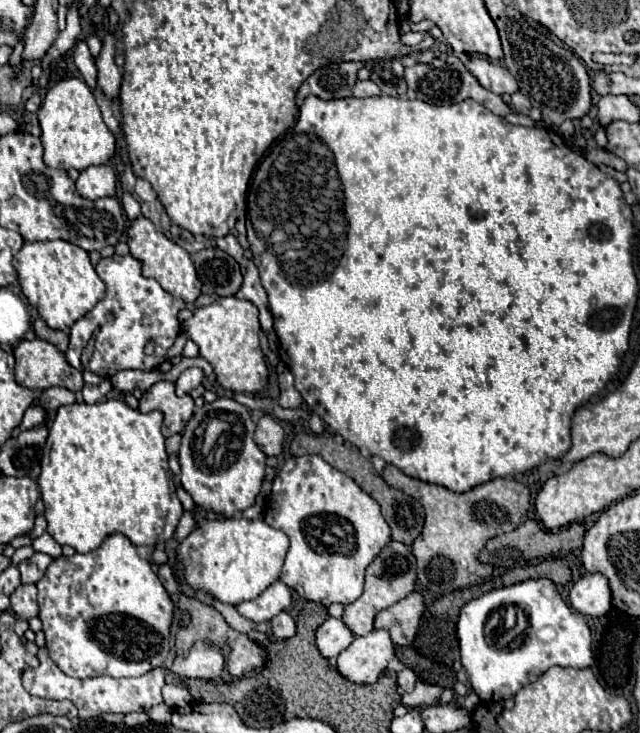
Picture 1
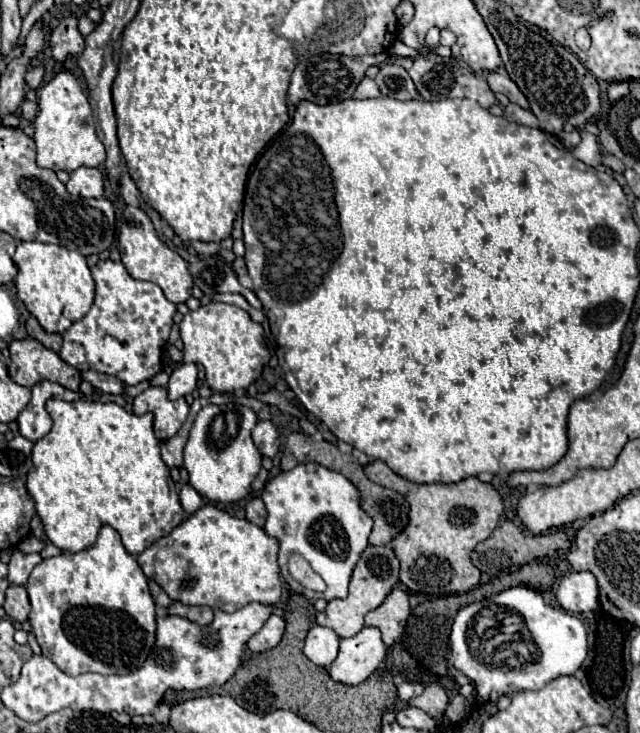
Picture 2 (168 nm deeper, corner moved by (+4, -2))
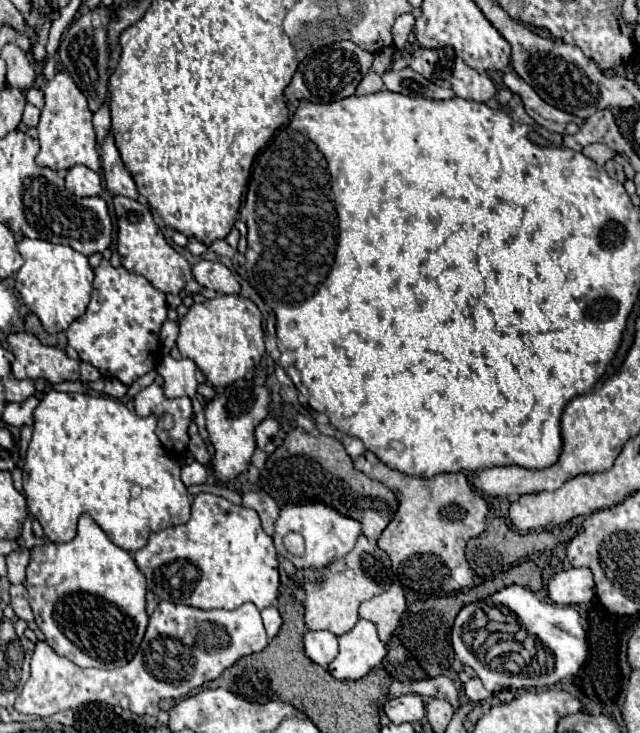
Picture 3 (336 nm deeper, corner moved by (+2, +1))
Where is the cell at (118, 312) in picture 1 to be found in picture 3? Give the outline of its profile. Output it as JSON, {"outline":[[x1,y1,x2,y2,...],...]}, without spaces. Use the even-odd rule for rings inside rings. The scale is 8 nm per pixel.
{"outline":[[107,259,95,269,93,293,87,311,67,329,67,355,77,361,89,361,103,377,115,377,131,385,141,375,157,367,159,361,159,329,167,319,165,295,145,277,115,269]]}

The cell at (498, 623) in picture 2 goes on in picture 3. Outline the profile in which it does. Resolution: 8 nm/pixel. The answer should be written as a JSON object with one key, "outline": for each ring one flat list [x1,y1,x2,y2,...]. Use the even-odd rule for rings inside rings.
{"outline":[[509,585,495,595,487,597,483,603,471,603,463,607,453,625,453,649,457,657,469,665,485,689,495,693,503,689,529,689,529,687,551,687,559,681,575,675,587,657,587,639,579,623,579,613,571,605,553,605,539,601,529,589,519,585],[483,605,497,607,503,611,507,625,517,625,511,631,495,633,493,639,485,637,485,619]]}

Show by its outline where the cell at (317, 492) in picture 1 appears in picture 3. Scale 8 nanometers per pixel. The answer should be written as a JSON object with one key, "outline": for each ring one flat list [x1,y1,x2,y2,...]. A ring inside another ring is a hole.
{"outline":[[295,503,295,505,287,505,287,509,281,509,281,515,275,523,273,541,275,541,277,551,281,555,285,555,295,567,323,567,323,565,327,565,327,561,331,561,335,557,345,557,353,549,359,535,361,535,359,521,343,517,343,515,335,513,335,509,331,509,323,503],[289,531,303,535,303,539,305,539,305,553,301,557,291,555,283,545,283,537]]}

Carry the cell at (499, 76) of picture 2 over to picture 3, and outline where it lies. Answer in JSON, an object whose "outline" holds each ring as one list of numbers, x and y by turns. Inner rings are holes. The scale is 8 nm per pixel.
{"outline":[[513,71,505,73,505,75,503,75,503,83,505,83,513,93,517,93,517,95,523,99,525,111,527,111,541,127,545,127,545,129,549,129,549,131,555,131,555,133,563,133,563,131,565,131,565,125,571,123,571,121,577,123,577,125,581,125,581,119,579,119,579,117,575,117,575,115,571,115,571,113,565,113,565,111,561,111,561,109,545,103,545,101,531,89,531,85,527,85,517,73,513,73]]}

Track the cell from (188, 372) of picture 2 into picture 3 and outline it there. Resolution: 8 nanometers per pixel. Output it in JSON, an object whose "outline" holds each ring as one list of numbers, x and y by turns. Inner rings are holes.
{"outline":[[165,355,157,365,157,373,163,377,163,389,169,399,187,395,197,395,197,379,195,379,197,365,191,359,173,359]]}

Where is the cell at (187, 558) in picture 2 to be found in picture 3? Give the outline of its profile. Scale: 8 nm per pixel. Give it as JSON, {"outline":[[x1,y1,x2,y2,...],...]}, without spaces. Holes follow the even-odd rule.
{"outline":[[199,493,193,501,195,507,191,507,191,519,185,525,151,533,147,545,135,551,133,559,147,579,147,589,163,601,197,609,237,609,249,601,263,611,273,605,279,591,279,563,273,539,263,531,259,515,253,509,233,505,213,493]]}

